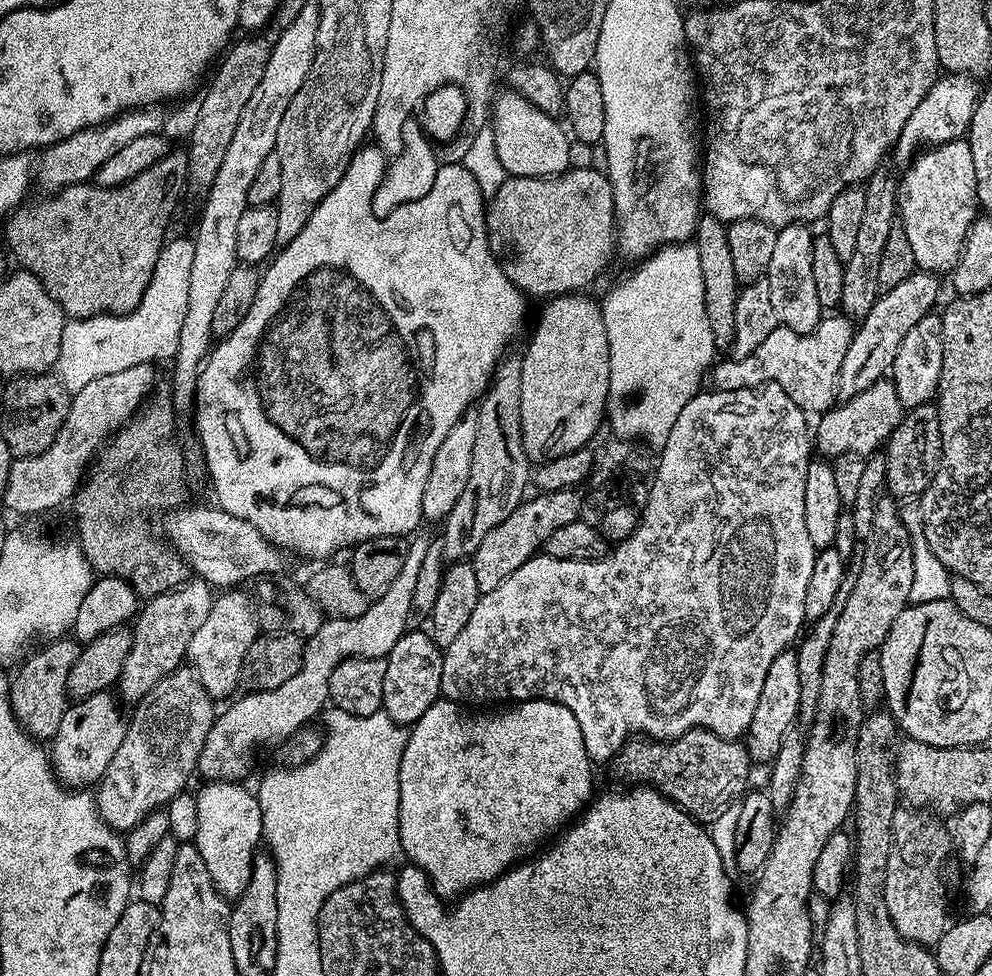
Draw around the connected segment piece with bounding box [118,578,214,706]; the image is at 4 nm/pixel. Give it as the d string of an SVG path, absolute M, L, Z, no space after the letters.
M189 578L176 591L153 596L145 603L148 604L145 608L143 605L139 609L132 628L130 654L126 654L118 681L118 696L125 705L135 706L163 676L169 676L185 663L190 638L194 630L206 622L206 614L210 614L213 599L213 585L199 578Z

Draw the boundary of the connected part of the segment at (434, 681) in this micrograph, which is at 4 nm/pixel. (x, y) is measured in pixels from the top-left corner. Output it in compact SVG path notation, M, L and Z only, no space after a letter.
M405 631L398 642L394 642L394 650L386 657L386 679L382 682L383 712L394 718L396 724L411 726L426 714L426 710L436 700L441 699L440 683L442 682L443 651L432 641L427 631Z

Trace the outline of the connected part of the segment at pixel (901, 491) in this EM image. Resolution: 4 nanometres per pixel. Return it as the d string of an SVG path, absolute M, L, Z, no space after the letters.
M929 402L920 404L917 408L907 409L900 425L888 436L882 452L886 458L884 482L887 491L904 502L923 496L938 470L941 446L940 411L937 410L935 403Z

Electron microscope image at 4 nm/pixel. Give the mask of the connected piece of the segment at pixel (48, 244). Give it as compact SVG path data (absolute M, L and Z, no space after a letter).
M170 150L158 162L154 162L154 166L150 166L146 170L142 170L142 174L138 174L138 178L130 178L130 182L126 182L122 186L114 186L113 188L99 188L96 183L89 182L87 184L75 184L74 186L66 186L61 192L53 192L43 197L41 204L32 204L21 206L7 217L8 225L4 228L4 236L8 239L8 248L16 255L16 260L23 271L34 274L38 278L38 282L42 282L42 286L50 294L50 298L54 298L54 302L64 311L65 317L74 320L89 320L91 316L127 316L128 313L134 311L142 302L142 294L147 290L148 284L152 281L152 275L156 269L156 263L160 257L160 250L166 243L166 235L164 231L168 228L168 223L172 220L172 215L176 212L176 203L180 200L180 195L186 189L186 179L188 177L188 153L187 151Z

